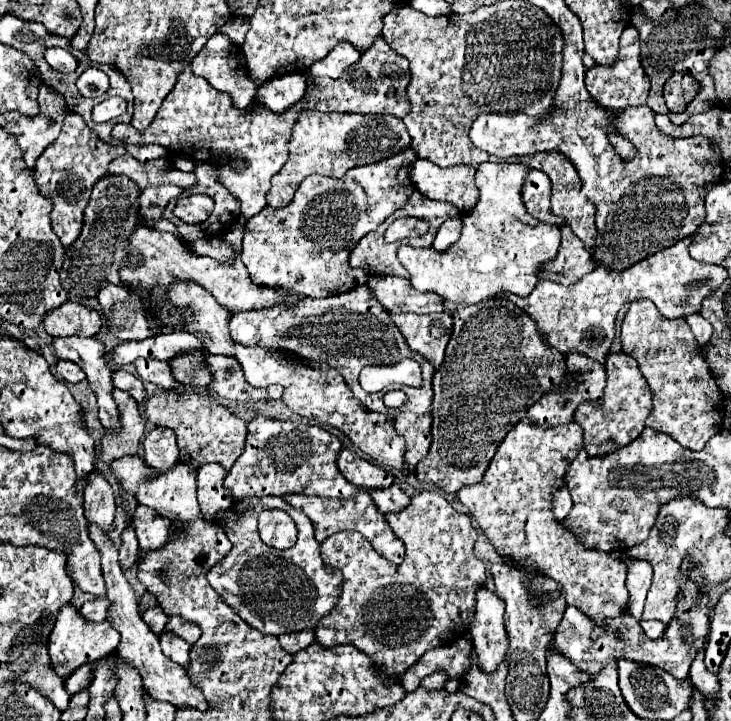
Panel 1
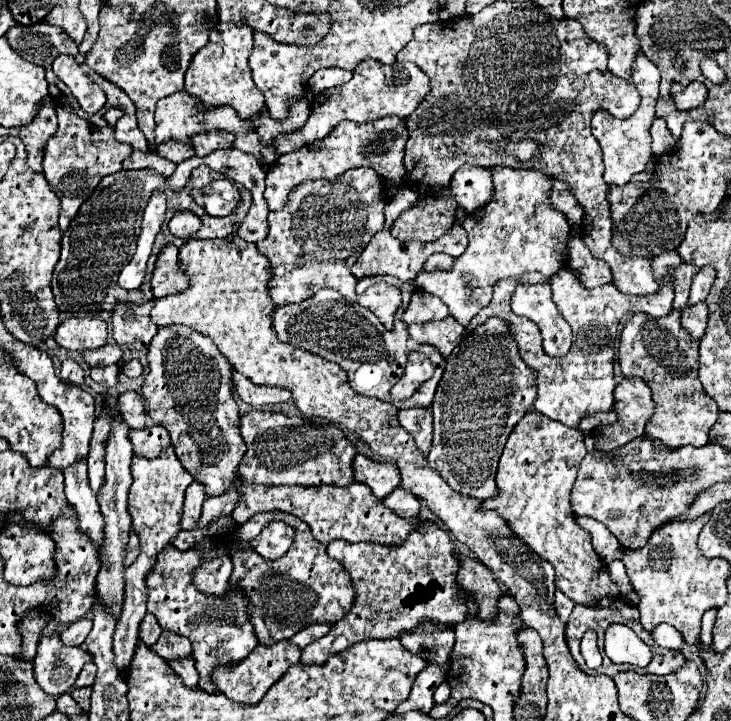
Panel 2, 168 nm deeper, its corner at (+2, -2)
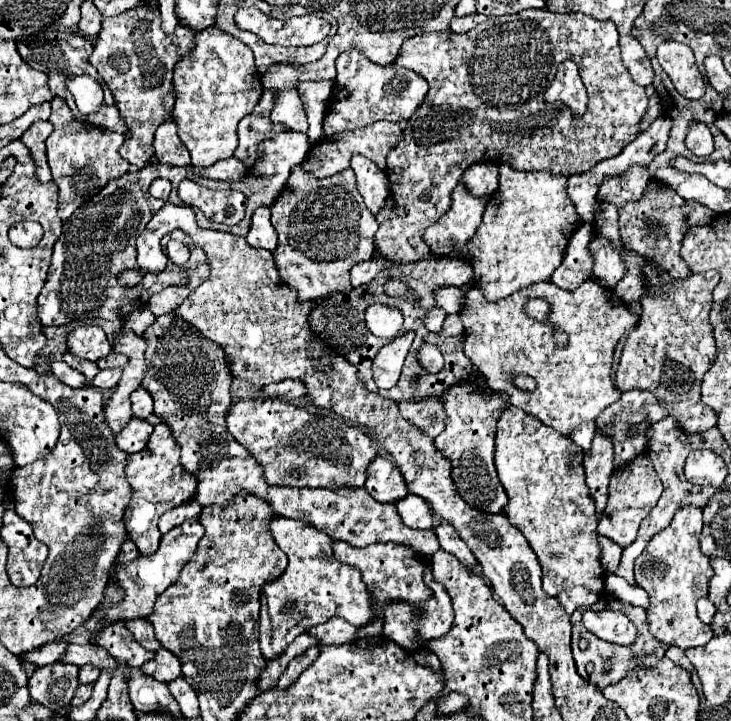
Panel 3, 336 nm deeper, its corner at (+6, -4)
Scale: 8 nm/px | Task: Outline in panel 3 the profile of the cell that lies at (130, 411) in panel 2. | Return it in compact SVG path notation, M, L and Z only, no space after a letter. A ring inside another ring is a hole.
M138 388L134 390L134 394L130 396L132 398L132 412L134 416L138 418L148 418L152 414L152 396L146 388Z

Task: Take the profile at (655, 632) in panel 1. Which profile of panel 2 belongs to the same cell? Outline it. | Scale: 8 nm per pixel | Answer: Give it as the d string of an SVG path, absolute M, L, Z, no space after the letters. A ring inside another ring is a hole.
M658 624L652 632L650 632L654 644L664 646L664 648L672 648L672 650L680 650L682 648L682 634L674 630L674 626L670 624Z

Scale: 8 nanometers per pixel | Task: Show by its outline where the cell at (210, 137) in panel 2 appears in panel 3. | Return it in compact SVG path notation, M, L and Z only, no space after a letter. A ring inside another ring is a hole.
M210 26L210 30L196 34L196 46L176 62L172 82L176 92L172 116L178 124L178 134L192 156L192 166L208 168L218 160L230 158L238 146L238 122L252 114L262 96L262 84L250 48Z

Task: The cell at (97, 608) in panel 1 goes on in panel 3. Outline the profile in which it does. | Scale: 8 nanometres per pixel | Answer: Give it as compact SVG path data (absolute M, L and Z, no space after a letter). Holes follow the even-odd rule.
M62 640L62 642L50 642L50 644L44 644L32 652L24 652L20 658L20 662L30 662L34 666L46 666L46 664L52 664L52 662L58 662L58 658L64 654L68 642Z

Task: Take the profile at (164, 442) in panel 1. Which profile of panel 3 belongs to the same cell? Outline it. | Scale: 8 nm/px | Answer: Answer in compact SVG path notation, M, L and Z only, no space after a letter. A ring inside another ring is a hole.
M132 416L128 420L128 424L120 430L120 434L116 434L116 442L118 442L118 448L124 450L126 454L136 454L140 450L144 450L150 434L152 434L154 426L146 420L140 420L136 416Z

